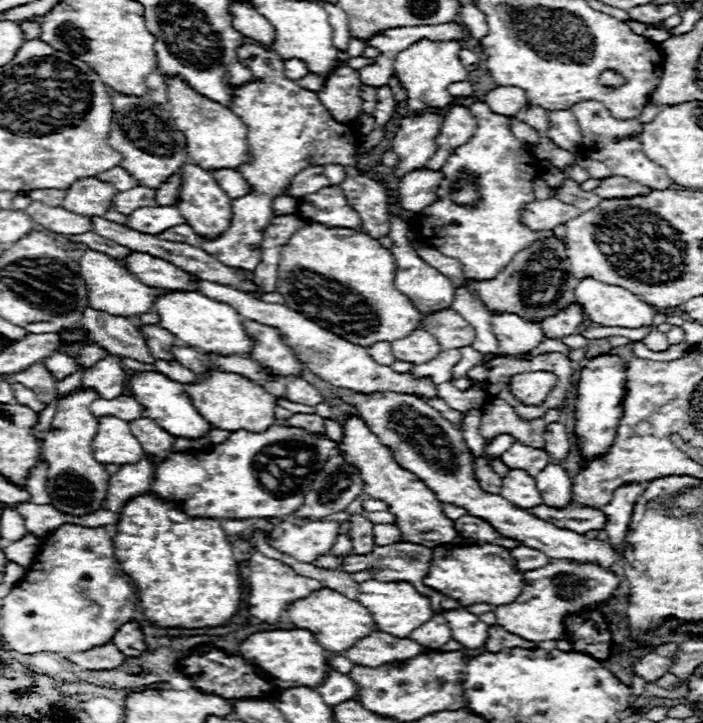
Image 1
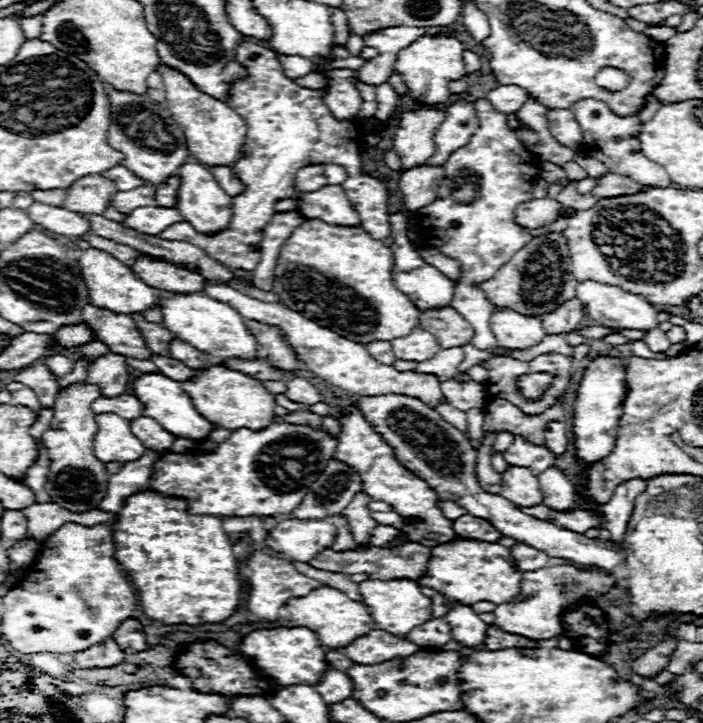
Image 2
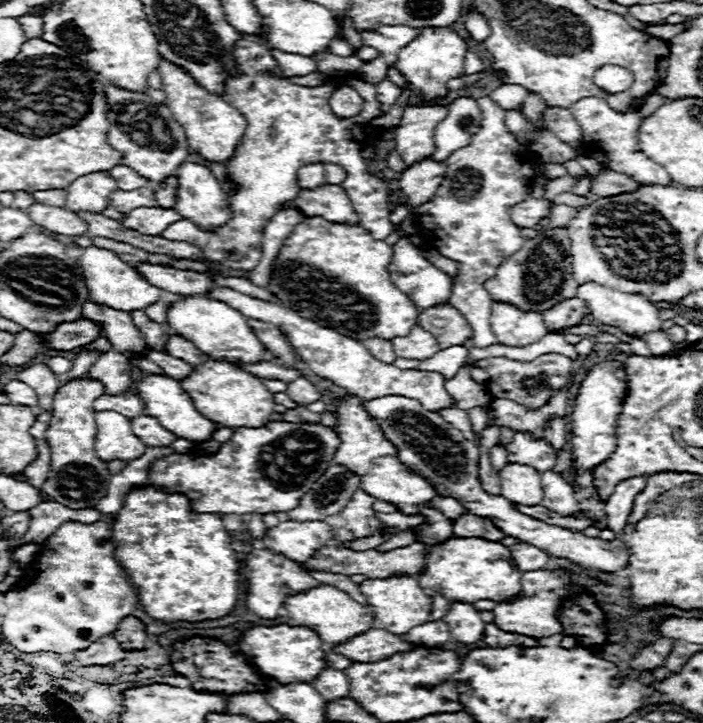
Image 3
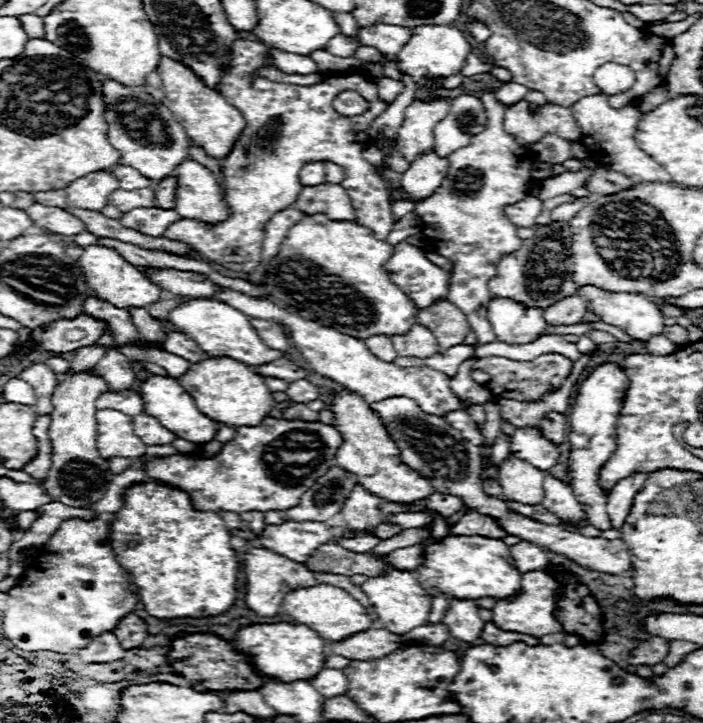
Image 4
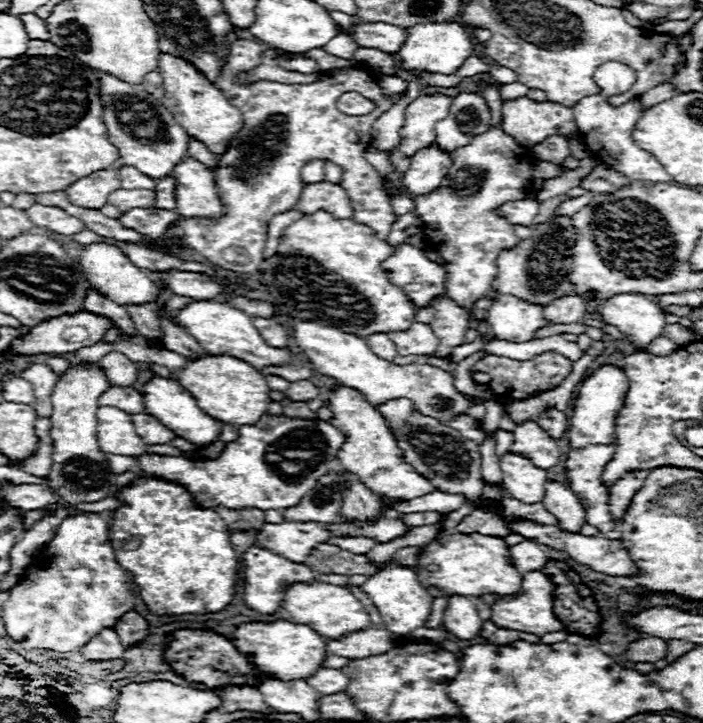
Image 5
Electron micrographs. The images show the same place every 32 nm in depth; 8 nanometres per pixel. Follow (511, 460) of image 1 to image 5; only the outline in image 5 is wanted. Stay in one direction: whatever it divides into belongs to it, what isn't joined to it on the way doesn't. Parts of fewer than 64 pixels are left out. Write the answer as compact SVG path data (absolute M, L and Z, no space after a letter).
M522 422L514 430L514 444L512 452L522 452L524 456L530 456L538 468L552 468L560 462L560 448L554 438L546 434L544 428L540 428L536 422Z

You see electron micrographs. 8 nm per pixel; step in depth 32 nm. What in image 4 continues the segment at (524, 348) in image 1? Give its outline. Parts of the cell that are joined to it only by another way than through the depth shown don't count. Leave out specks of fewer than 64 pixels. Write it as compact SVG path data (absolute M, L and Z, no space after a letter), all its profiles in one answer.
M494 298L488 308L488 322L492 324L492 330L500 342L508 344L526 344L540 338L542 330L548 326L542 318L542 308L528 308L512 298Z

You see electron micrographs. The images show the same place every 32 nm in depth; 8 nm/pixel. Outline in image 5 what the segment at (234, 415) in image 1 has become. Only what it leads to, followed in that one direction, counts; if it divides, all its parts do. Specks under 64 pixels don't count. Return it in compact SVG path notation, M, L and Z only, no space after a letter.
M202 356L198 360L188 362L188 366L178 374L178 382L198 398L198 404L210 412L210 416L218 416L218 420L226 420L226 424L256 424L262 414L266 414L268 404L268 384L266 376L250 366L248 362L234 356Z

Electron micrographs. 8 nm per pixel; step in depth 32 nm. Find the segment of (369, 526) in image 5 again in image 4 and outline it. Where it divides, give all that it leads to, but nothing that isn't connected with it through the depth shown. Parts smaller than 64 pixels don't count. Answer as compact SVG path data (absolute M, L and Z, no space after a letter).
M380 522L380 524L374 528L372 536L378 536L380 540L388 540L388 538L400 534L400 532L402 532L402 526L398 526L398 524L388 524L388 522Z

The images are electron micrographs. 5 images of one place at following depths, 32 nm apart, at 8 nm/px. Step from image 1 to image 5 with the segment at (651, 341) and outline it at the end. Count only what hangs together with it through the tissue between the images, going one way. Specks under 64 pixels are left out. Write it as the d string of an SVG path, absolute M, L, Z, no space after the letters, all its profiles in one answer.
M660 336L658 340L654 340L654 344L650 344L650 350L648 352L650 354L658 354L658 356L668 356L668 354L672 354L676 350L678 350L678 346L672 340Z

